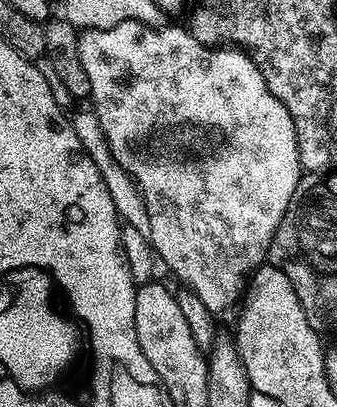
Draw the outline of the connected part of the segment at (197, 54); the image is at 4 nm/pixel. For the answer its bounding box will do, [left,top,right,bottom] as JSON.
[78,19,302,313]

